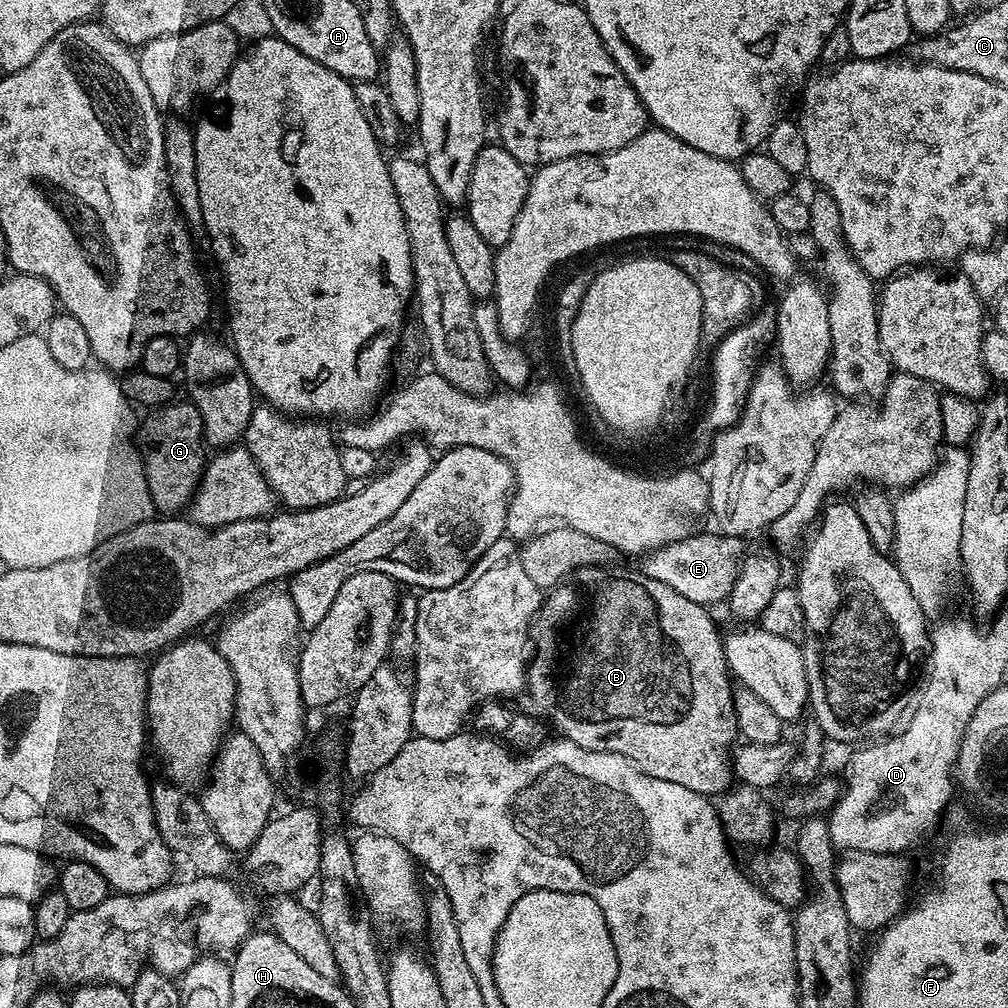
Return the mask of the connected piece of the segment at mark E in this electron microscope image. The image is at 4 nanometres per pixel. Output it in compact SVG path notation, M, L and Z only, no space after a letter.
M708 532L701 536L693 534L655 548L653 552L643 553L639 557L638 571L646 574L646 578L658 578L658 582L678 590L678 594L690 598L690 602L713 606L721 599L721 603L729 595L740 572L742 540L738 536L716 536L711 536Z

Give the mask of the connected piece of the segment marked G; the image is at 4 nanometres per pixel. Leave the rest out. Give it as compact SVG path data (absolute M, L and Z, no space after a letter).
M173 402L151 409L143 417L138 428L138 447L144 463L146 482L150 486L150 498L156 512L160 514L180 514L192 503L206 463L204 423L202 414L191 402Z

